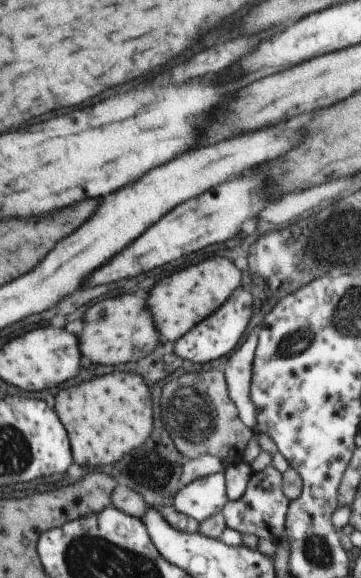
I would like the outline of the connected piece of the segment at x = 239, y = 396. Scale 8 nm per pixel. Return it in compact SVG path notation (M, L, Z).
M254 331L226 359L223 370L228 397L233 401L240 421L249 428L256 425L256 410L249 394L251 363L256 344L257 334Z

